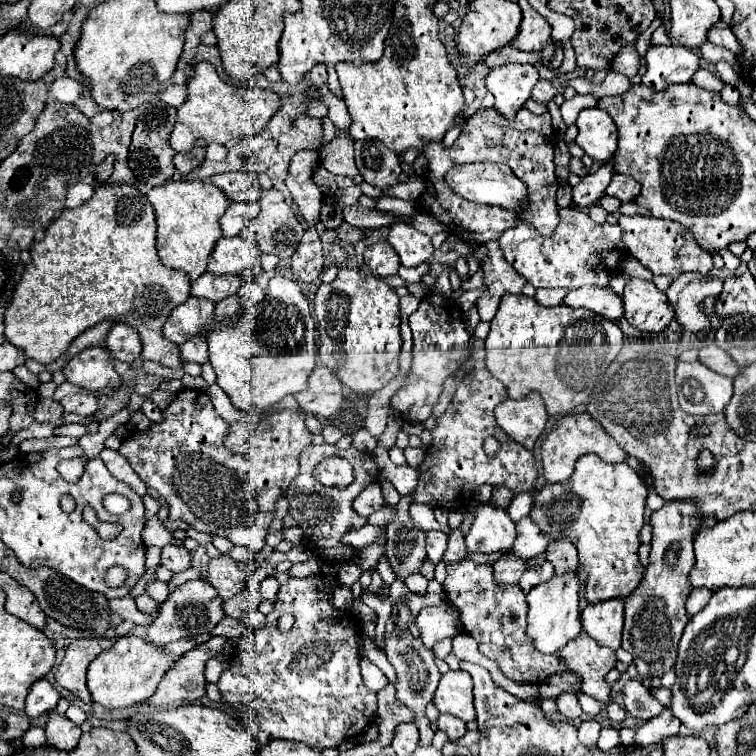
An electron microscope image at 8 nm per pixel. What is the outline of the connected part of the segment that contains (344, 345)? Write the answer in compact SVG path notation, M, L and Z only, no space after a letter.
M342 267L330 285L320 285L314 295L320 331L320 361L336 371L340 383L358 395L372 395L398 375L400 307L394 289L374 275Z

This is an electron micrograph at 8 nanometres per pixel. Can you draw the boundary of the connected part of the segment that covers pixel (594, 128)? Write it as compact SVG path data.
M598 107L582 109L576 119L576 127L578 127L576 143L594 161L604 163L614 155L618 143L618 131L612 117L608 117L606 111Z

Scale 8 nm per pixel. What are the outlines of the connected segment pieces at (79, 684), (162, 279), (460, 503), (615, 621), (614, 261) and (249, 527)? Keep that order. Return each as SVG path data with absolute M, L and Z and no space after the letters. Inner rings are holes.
M104 637L104 639L76 639L68 645L66 655L62 663L56 669L56 681L64 689L70 689L76 697L80 697L86 703L92 703L92 695L86 687L86 669L90 661L100 655L104 649L114 645L114 637Z
M100 185L94 189L92 199L74 209L62 209L62 215L46 229L44 239L32 243L30 255L32 261L24 267L22 277L14 287L12 305L4 315L6 339L22 349L26 357L48 365L58 359L82 331L104 319L114 319L130 323L140 333L144 343L140 359L152 359L164 367L182 365L180 347L168 343L162 337L160 327L170 311L190 297L190 277L184 271L164 267L164 263L158 261L154 207L134 185Z
M472 369L456 389L446 413L438 419L438 425L432 429L432 445L426 449L426 457L418 467L418 487L414 491L412 501L428 503L432 507L444 509L464 509L474 495L474 489L482 483L490 483L494 487L508 487L514 493L530 491L536 481L536 465L534 455L526 447L520 447L516 441L508 439L508 435L494 421L494 407L506 399L504 385L494 379L486 369ZM494 435L502 447L498 455L488 457L482 451L482 441Z
M608 599L596 605L588 605L582 611L582 629L596 639L600 645L612 647L614 651L620 647L620 635L624 625L624 601L622 599Z
M564 207L562 217L568 217L568 221L562 221L550 237L542 237L538 231L532 231L528 239L518 241L514 227L504 231L504 235L498 239L504 259L536 289L578 289L584 285L608 287L610 273L618 271L622 259L628 257L628 251L622 243L622 229L610 223L598 225L588 217L586 211L578 209Z
M182 389L182 391L174 397L174 401L162 411L162 415L164 415L164 419L162 419L160 423L150 423L148 431L144 431L144 433L136 431L136 433L132 433L128 439L124 439L122 445L120 445L120 455L124 455L124 457L128 459L128 463L132 465L132 469L134 469L134 471L138 473L138 477L146 483L146 487L156 489L156 491L160 493L160 497L162 497L162 499L166 501L166 505L168 505L168 513L170 513L168 517L170 517L170 519L182 519L182 521L186 521L190 527L194 527L196 531L204 531L204 533L210 533L210 535L220 535L220 537L230 539L234 545L244 545L244 547L248 547L250 551L260 551L260 549L264 547L264 537L268 535L268 525L270 525L270 521L272 521L270 511L274 511L276 499L286 491L286 487L290 485L290 481L298 475L298 471L300 471L300 463L298 463L300 451L302 451L306 445L310 445L310 431L308 431L306 425L304 425L304 413L302 413L302 411L296 411L296 409L282 409L282 411L276 411L276 413L272 413L270 417L262 419L262 421L256 425L254 437L251 436L249 439L248 453L246 453L248 457L240 457L240 455L236 455L238 453L232 453L232 451L228 451L228 449L224 447L224 433L228 431L230 423L224 421L224 419L216 413L216 409L214 409L214 405L212 405L208 393L204 393L204 391Z

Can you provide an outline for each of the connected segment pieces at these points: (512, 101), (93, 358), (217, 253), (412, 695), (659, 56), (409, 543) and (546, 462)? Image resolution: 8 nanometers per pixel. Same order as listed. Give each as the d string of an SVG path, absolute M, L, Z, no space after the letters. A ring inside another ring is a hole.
M504 63L490 69L486 89L496 99L494 107L508 119L514 119L518 109L530 97L538 79L538 71L530 63Z
M102 345L86 347L78 355L74 355L64 367L64 375L74 385L98 391L110 391L120 385L120 377L112 365L112 357Z
M240 235L230 239L222 237L208 259L206 271L214 275L238 275L248 269L258 257L260 249L254 241Z
M398 603L398 623L406 629L406 637L404 639L396 639L396 637L390 637L384 645L384 651L388 655L388 661L392 663L398 679L396 679L395 689L396 697L398 701L402 701L412 713L414 713L414 723L420 731L420 745L430 745L432 743L432 735L434 731L430 729L430 721L426 717L426 705L432 701L434 697L434 691L438 687L440 681L440 671L436 669L434 665L434 653L430 649L426 649L416 637L412 637L408 633L408 621L412 621L412 615L408 611L408 607L404 603Z
M650 45L646 53L646 75L642 83L654 91L662 91L668 85L688 83L698 69L698 55L682 45Z
M402 497L402 501L398 503L398 517L386 527L386 555L396 577L400 579L416 573L426 557L424 531L412 525L408 517L408 505L410 499Z
M578 411L558 419L554 429L542 441L542 469L544 469L546 481L548 483L566 481L574 473L576 459L586 453L596 453L606 463L622 463L626 459L626 453L618 447L618 443L586 411Z

